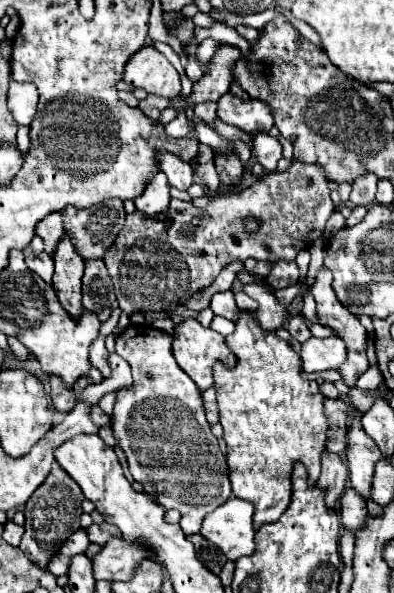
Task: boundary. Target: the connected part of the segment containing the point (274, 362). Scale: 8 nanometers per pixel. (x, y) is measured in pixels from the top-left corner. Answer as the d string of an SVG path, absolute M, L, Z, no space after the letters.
M239 309L239 319L235 321L235 331L231 335L225 337L227 345L231 347L231 351L235 353L237 357L237 363L235 367L227 367L225 363L215 363L213 367L213 377L215 377L215 389L217 389L217 401L219 401L219 415L221 415L221 425L223 425L223 439L227 443L227 465L229 465L229 475L231 475L231 485L233 485L233 495L239 497L239 499L247 499L251 503L255 503L255 515L253 515L253 523L255 523L255 529L259 529L261 525L269 523L269 521L277 521L281 517L281 513L287 509L289 505L289 499L291 499L291 471L293 471L293 463L295 461L301 461L307 471L309 471L309 481L311 483L317 483L319 479L319 473L321 473L321 451L325 447L325 441L327 441L327 417L325 417L325 411L323 411L323 393L319 391L319 383L317 381L307 381L303 379L301 375L301 355L291 347L289 341L283 341L277 337L277 333L271 333L271 331L265 331L261 327L261 323L257 323L257 313L255 311L249 311L249 309Z

